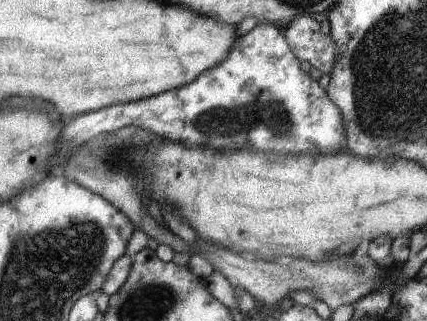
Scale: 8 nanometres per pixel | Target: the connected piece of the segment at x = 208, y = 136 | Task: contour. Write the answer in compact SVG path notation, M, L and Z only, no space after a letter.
M258 22L246 35L234 41L234 47L225 60L214 68L203 72L195 81L181 87L161 92L150 98L135 100L131 103L113 104L100 110L81 114L62 129L60 150L52 157L52 163L61 164L66 154L76 146L81 146L101 133L117 131L126 125L138 125L150 129L153 133L167 137L175 143L187 143L189 149L211 147L211 149L247 149L255 152L267 152L274 144L279 151L304 154L315 150L325 155L337 155L346 152L346 129L343 129L342 111L331 101L325 89L313 81L299 67L299 58L295 57L285 33L276 25Z

